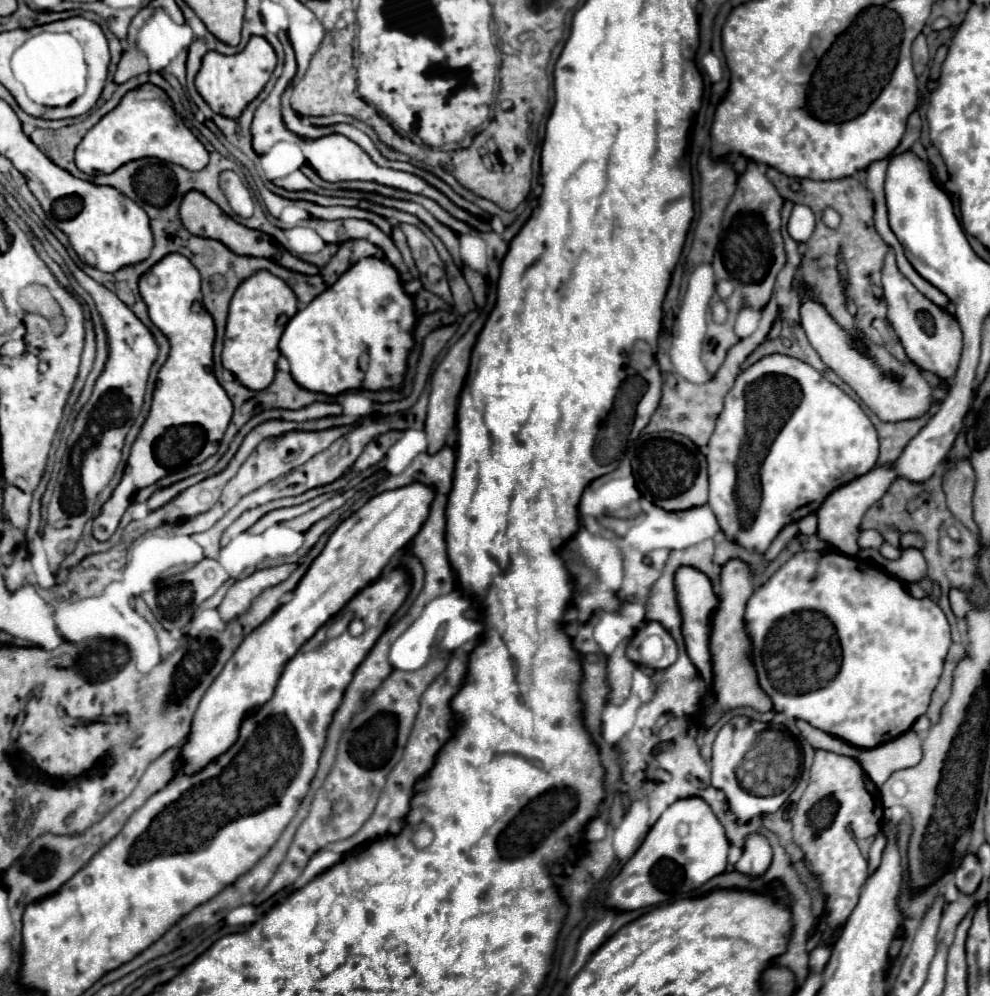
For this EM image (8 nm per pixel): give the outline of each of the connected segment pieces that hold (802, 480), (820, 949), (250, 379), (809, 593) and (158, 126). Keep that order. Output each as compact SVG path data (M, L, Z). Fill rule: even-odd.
M773 353L737 375L733 389L727 393L725 409L717 417L707 455L709 507L729 539L741 543L749 551L765 553L785 525L815 513L833 489L871 471L877 463L877 455L877 431L863 409L847 393L805 361ZM741 475L757 477L761 489L761 503L757 509L753 509L753 489L741 485Z
M833 944L817 946L809 953L809 969L811 972L821 971L831 955Z
M257 271L257 275L247 277L235 291L229 307L225 347L223 347L223 367L229 369L247 389L263 391L267 389L277 371L279 359L279 339L287 323L297 313L297 297L285 281L271 275L269 271Z
M804 551L791 557L751 595L745 629L753 641L761 689L771 697L773 709L789 719L803 719L859 749L873 749L895 739L927 711L951 645L949 623L931 597L915 599L881 565L837 551L827 555ZM811 651L815 651L813 661L807 659Z
M133 89L113 111L101 117L101 121L87 131L83 141L77 145L75 165L87 175L97 175L113 173L117 167L143 157L177 163L189 171L201 171L209 163L209 153L203 143L185 127L183 119L169 103L161 99L145 99L139 89Z

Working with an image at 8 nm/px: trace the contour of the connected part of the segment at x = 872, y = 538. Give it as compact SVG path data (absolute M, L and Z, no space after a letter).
M863 531L859 537L861 549L879 549L881 543L883 543L883 537L879 531Z

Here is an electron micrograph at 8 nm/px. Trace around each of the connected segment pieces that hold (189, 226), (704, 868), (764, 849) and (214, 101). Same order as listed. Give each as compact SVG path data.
M189 191L185 195L185 199L181 201L181 221L185 225L185 229L197 237L209 237L209 239L217 239L221 241L225 247L229 247L233 253L237 255L249 255L249 257L265 257L265 259L273 259L277 261L279 265L291 269L291 271L297 271L297 273L303 273L303 275L317 275L319 273L319 267L291 255L287 249L283 247L259 247L259 231L255 229L249 229L237 221L233 221L229 215L225 215L211 199L207 199L203 193L199 191Z
M701 797L677 799L657 819L643 845L611 881L607 903L621 911L631 911L683 899L689 895L689 891L725 871L727 851L729 841L725 837L725 827L709 803Z
M749 833L745 837L743 845L743 855L735 863L735 869L747 875L763 875L771 863L771 845L765 835L759 833Z
M251 37L247 47L237 55L227 57L217 51L209 51L203 57L203 65L195 77L195 87L215 113L235 119L237 115L241 115L241 111L247 107L247 103L253 101L261 93L261 89L269 81L275 65L277 65L277 57L275 57L275 51L269 45L269 41L265 37Z

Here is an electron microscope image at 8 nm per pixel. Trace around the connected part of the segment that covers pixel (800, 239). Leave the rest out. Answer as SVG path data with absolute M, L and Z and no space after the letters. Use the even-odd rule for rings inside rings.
M795 205L787 223L787 231L789 235L797 241L797 243L805 243L811 233L815 229L815 215L809 207L805 205Z

